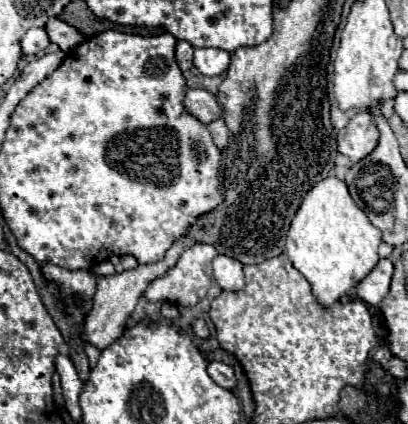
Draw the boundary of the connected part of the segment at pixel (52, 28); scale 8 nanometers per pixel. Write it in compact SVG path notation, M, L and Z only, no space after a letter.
M50 18L44 28L46 28L46 34L48 34L50 42L58 44L60 50L64 50L64 52L68 52L70 48L78 46L84 40L84 36L76 28L72 28L70 24L62 22L60 18Z

